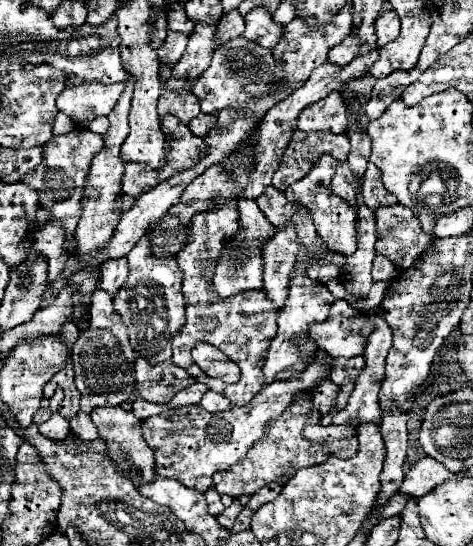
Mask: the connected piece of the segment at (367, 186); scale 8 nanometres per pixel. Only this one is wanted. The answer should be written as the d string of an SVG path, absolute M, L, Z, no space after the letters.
M369 162L369 166L367 166L365 182L361 186L361 192L365 196L365 204L371 210L377 210L381 206L393 206L393 204L397 204L397 198L385 190L385 186L381 182L381 170L373 162Z

